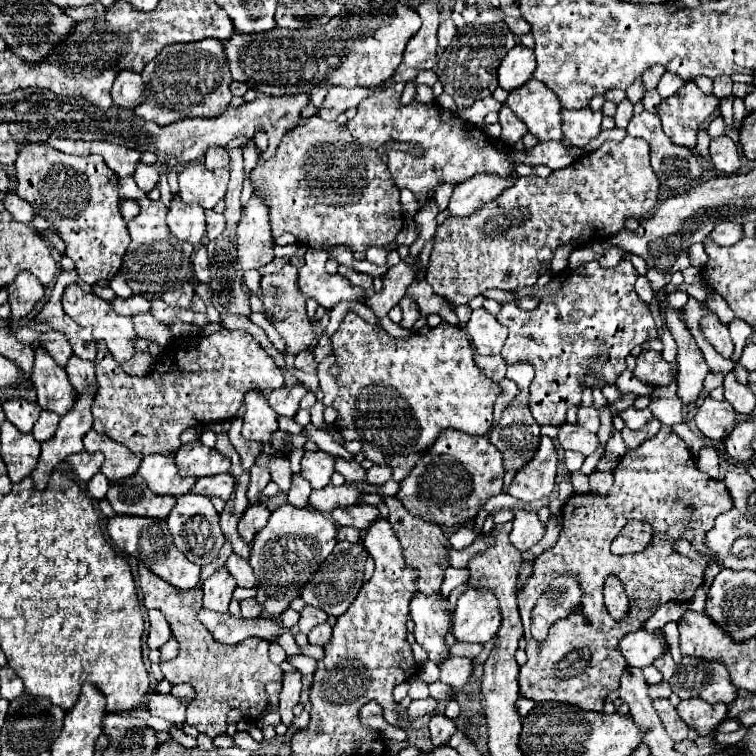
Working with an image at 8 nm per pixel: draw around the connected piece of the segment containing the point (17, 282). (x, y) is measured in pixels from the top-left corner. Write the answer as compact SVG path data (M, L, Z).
M19 272L19 276L5 286L9 292L9 304L11 304L11 320L25 318L35 302L43 300L43 284L33 276L31 272Z

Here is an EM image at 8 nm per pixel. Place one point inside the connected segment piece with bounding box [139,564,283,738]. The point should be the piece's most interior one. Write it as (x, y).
(223, 676)

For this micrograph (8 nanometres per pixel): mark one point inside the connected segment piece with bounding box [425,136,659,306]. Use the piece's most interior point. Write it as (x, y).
(506, 244)

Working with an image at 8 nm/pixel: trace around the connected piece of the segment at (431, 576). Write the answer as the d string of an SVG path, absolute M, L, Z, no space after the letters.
M383 496L383 498L385 498L385 504L389 509L388 521L402 545L405 564L409 564L409 568L413 568L419 574L417 576L417 590L423 594L439 592L445 568L449 566L449 552L453 548L451 542L445 538L443 530L437 524L431 524L431 522L411 516L397 498L391 498L391 496Z

